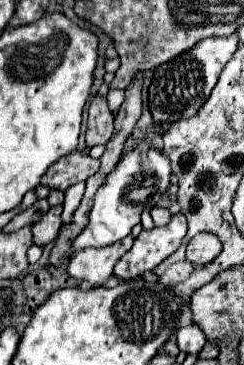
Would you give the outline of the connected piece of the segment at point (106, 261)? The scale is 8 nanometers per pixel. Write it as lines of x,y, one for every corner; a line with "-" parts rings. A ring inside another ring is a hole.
124,238
104,248
84,248
68,258
66,272
72,278
84,280
90,286
102,286
110,276
114,264
132,248
132,238

